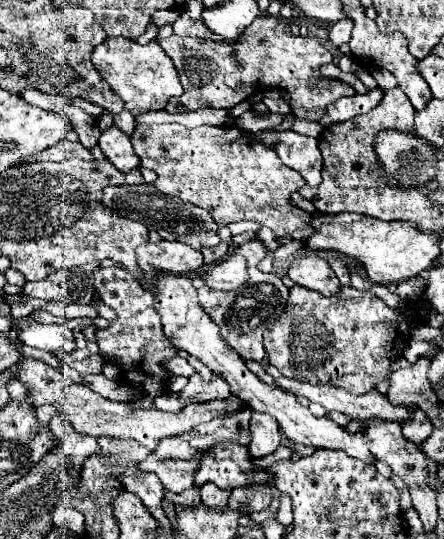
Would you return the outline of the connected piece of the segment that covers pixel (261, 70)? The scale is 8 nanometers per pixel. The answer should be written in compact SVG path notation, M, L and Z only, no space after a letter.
M258 16L233 43L169 36L159 40L159 44L171 56L185 90L181 98L169 100L165 108L167 112L233 108L255 90L277 88L293 96L293 114L297 118L319 120L327 112L325 108L329 104L341 96L357 94L349 84L321 74L321 66L331 64L335 58L317 38L293 36L289 32L289 24L275 16Z

